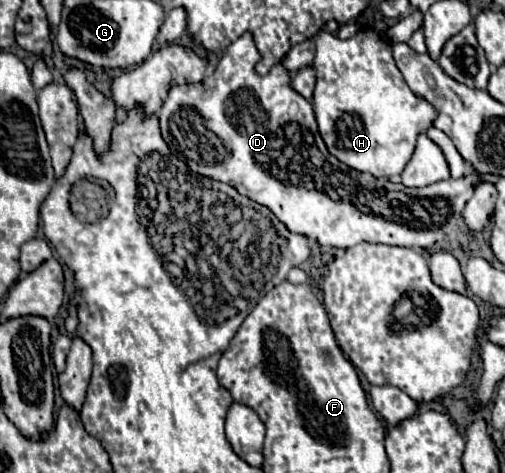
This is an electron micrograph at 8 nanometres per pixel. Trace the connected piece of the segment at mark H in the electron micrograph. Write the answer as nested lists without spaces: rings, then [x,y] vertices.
[[[323,29],[313,37],[317,53],[312,106],[331,155],[357,171],[391,177],[405,169],[417,135],[427,133],[437,119],[437,109],[409,89],[393,61],[391,41],[381,33],[377,39],[373,35],[369,29],[361,29],[355,37],[341,41]]]

